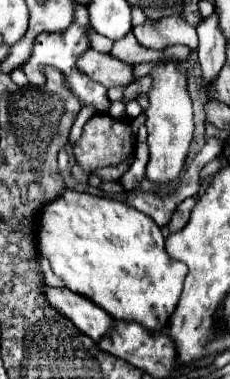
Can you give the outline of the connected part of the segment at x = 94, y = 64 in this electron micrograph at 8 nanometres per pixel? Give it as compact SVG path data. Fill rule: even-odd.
M87 49L77 59L77 69L89 79L103 83L107 89L115 85L129 85L133 81L133 67L95 49Z

